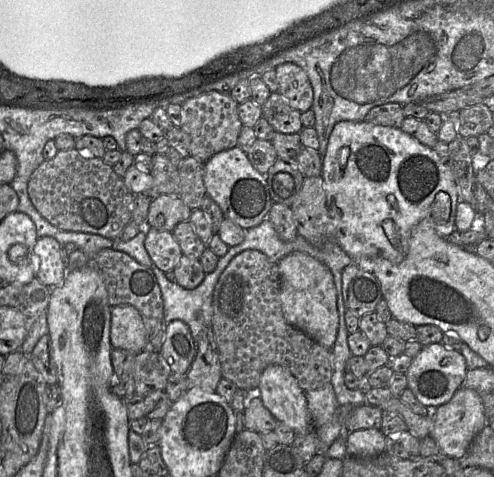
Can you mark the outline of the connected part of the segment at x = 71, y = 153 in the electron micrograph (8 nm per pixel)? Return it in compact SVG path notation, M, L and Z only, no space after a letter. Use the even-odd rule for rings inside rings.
M76 148L59 150L55 157L44 160L30 176L28 194L41 216L64 231L91 233L119 240L123 229L131 221L134 194L128 189L123 178L120 178L112 166L106 164L102 158L87 155Z

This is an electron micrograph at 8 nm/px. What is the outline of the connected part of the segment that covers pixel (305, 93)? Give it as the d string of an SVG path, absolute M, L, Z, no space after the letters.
M282 63L275 68L278 92L285 101L301 113L312 108L313 88L306 72L293 63Z

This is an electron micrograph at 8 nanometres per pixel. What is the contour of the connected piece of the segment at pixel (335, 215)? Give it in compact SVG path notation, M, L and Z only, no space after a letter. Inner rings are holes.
M364 120L338 122L330 134L322 159L321 177L337 243L354 261L382 257L400 263L407 254L414 227L423 220L429 220L429 225L443 238L448 238L456 230L459 192L448 162L443 162L433 148L421 144L400 128L375 125Z

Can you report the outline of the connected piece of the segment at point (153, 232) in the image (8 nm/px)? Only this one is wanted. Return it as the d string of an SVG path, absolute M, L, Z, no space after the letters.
M150 227L144 244L154 265L163 272L173 271L183 255L176 238L170 231Z

